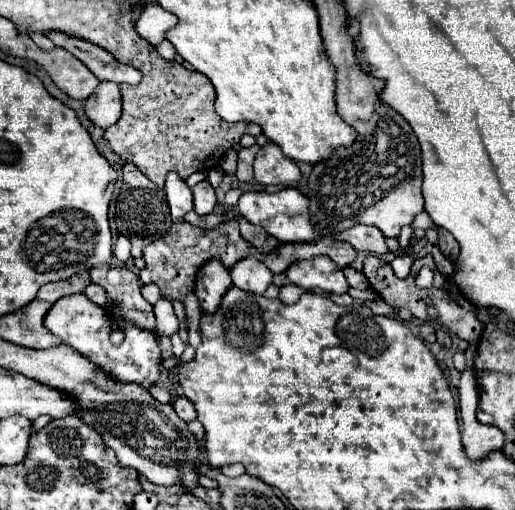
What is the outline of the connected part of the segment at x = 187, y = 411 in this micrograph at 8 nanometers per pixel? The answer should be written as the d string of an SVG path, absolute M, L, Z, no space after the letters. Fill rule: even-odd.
M183 395L177 397L177 399L173 401L173 407L175 407L177 415L181 415L183 421L191 421L191 419L195 419L195 407L193 407L193 403L189 403L189 399L185 399Z

